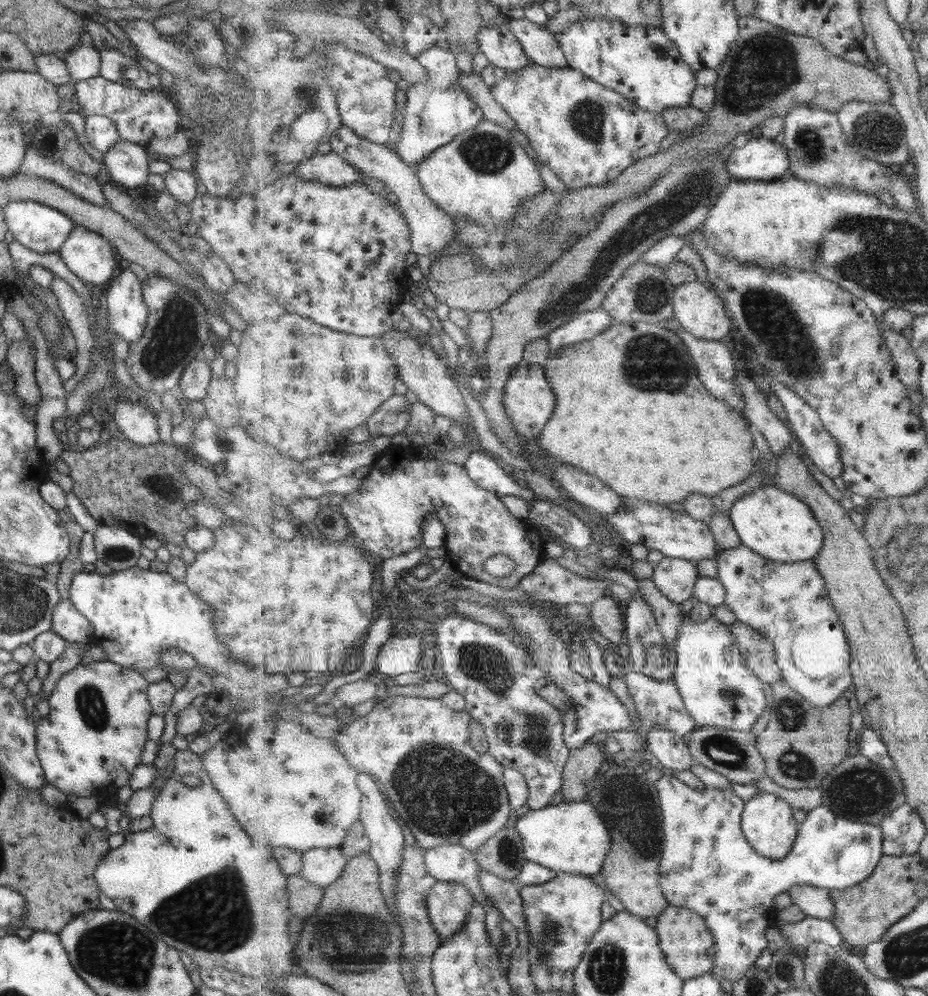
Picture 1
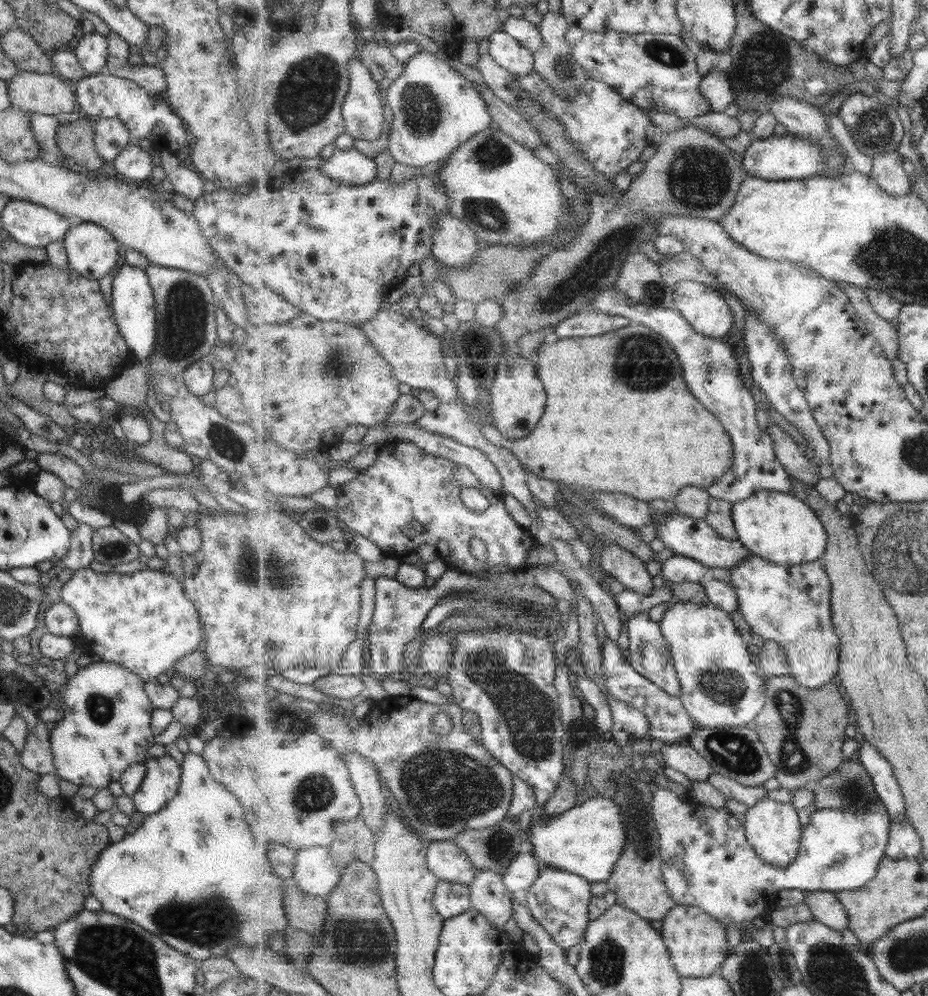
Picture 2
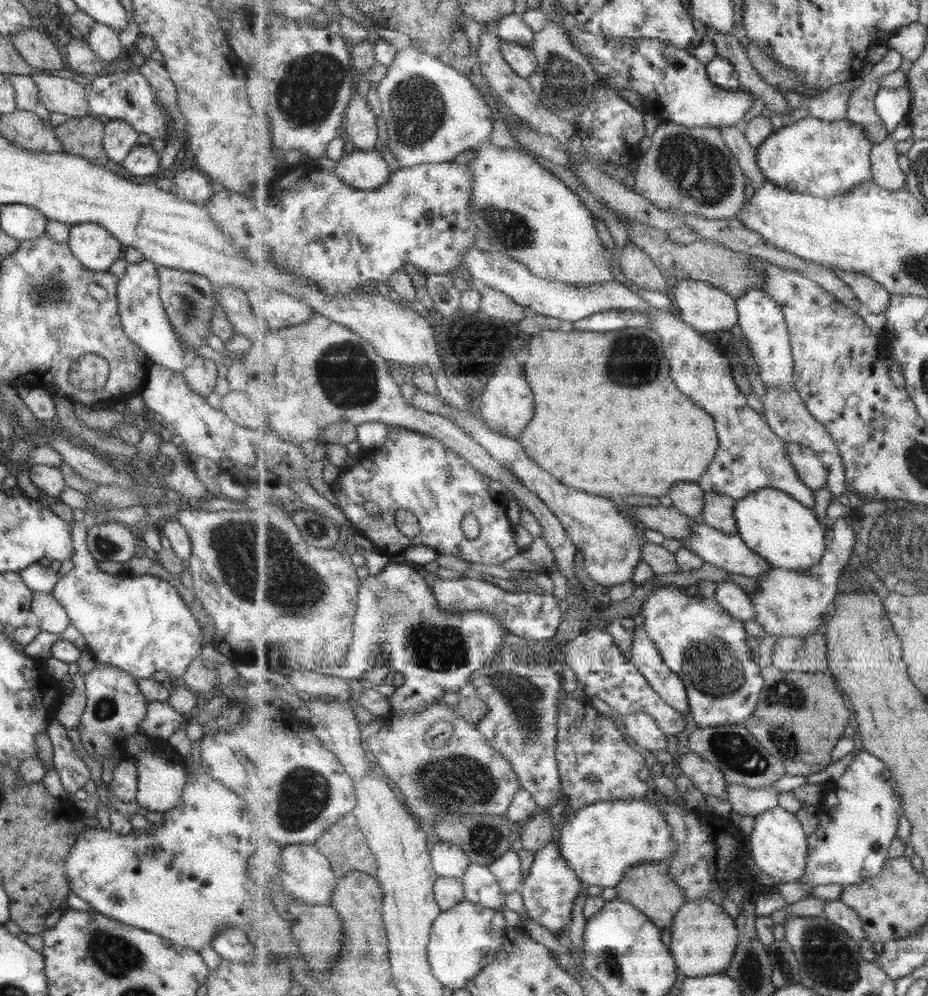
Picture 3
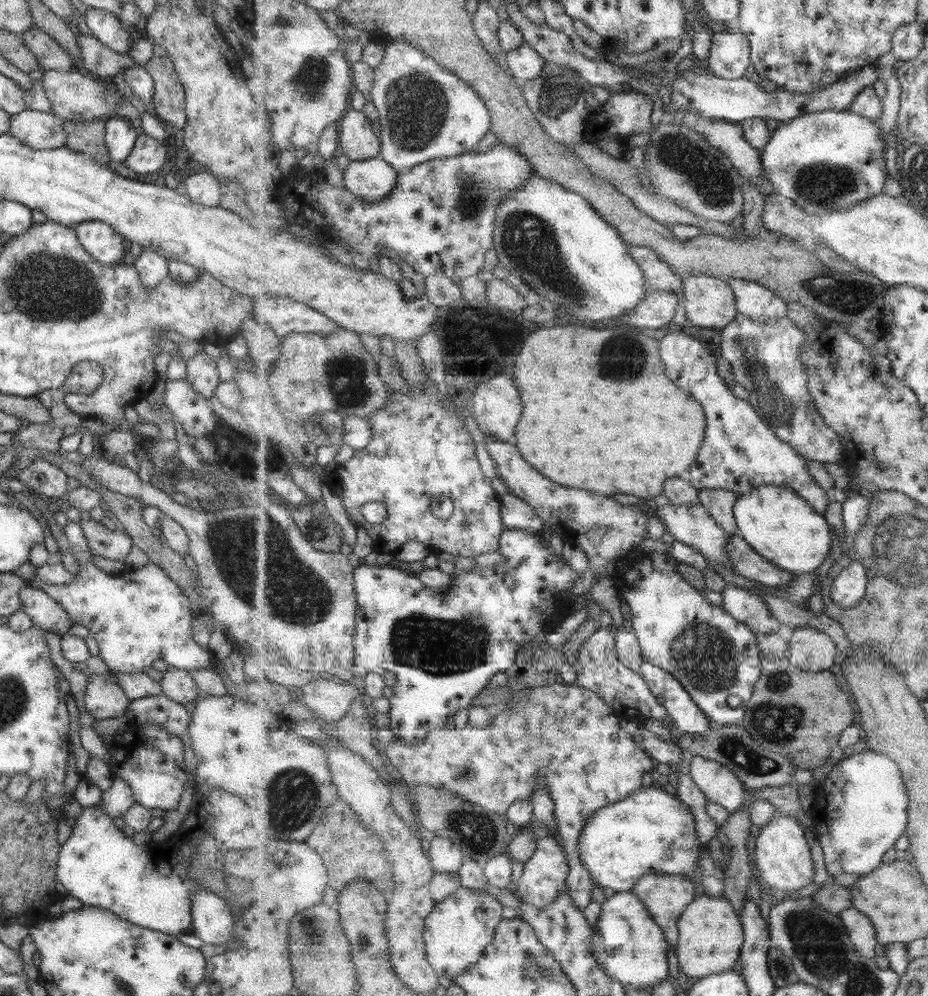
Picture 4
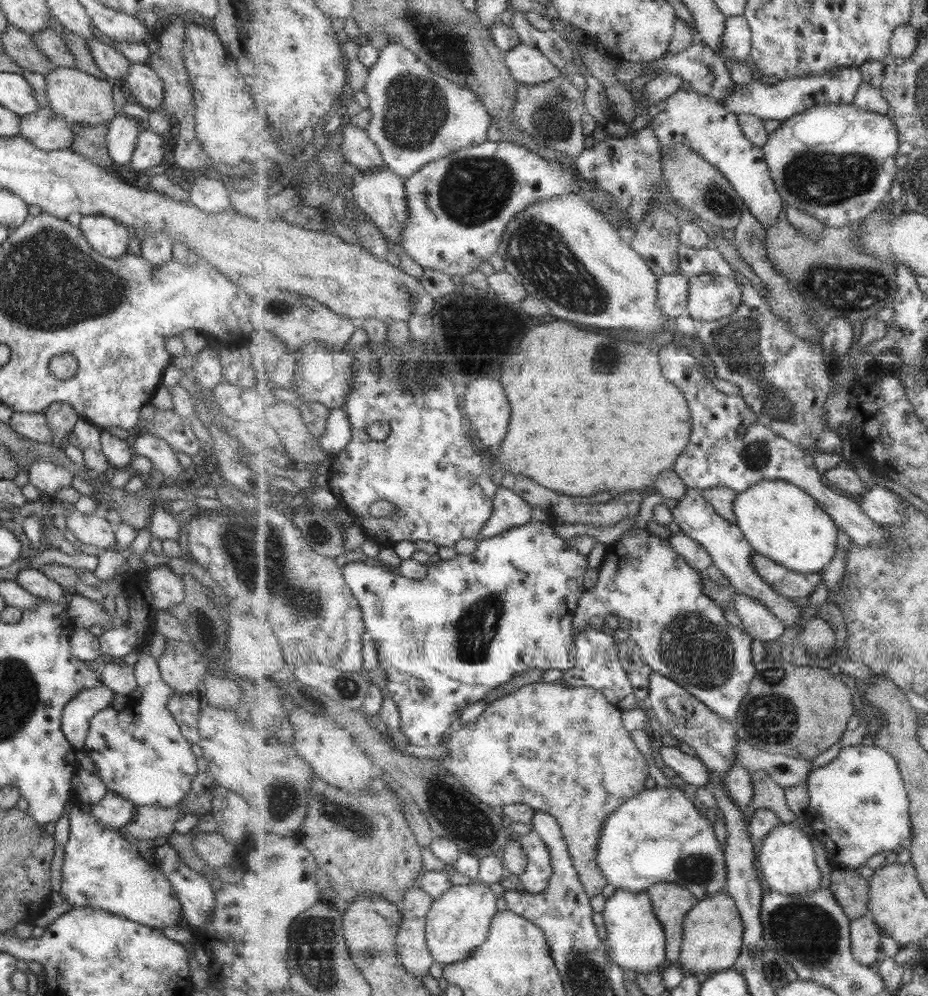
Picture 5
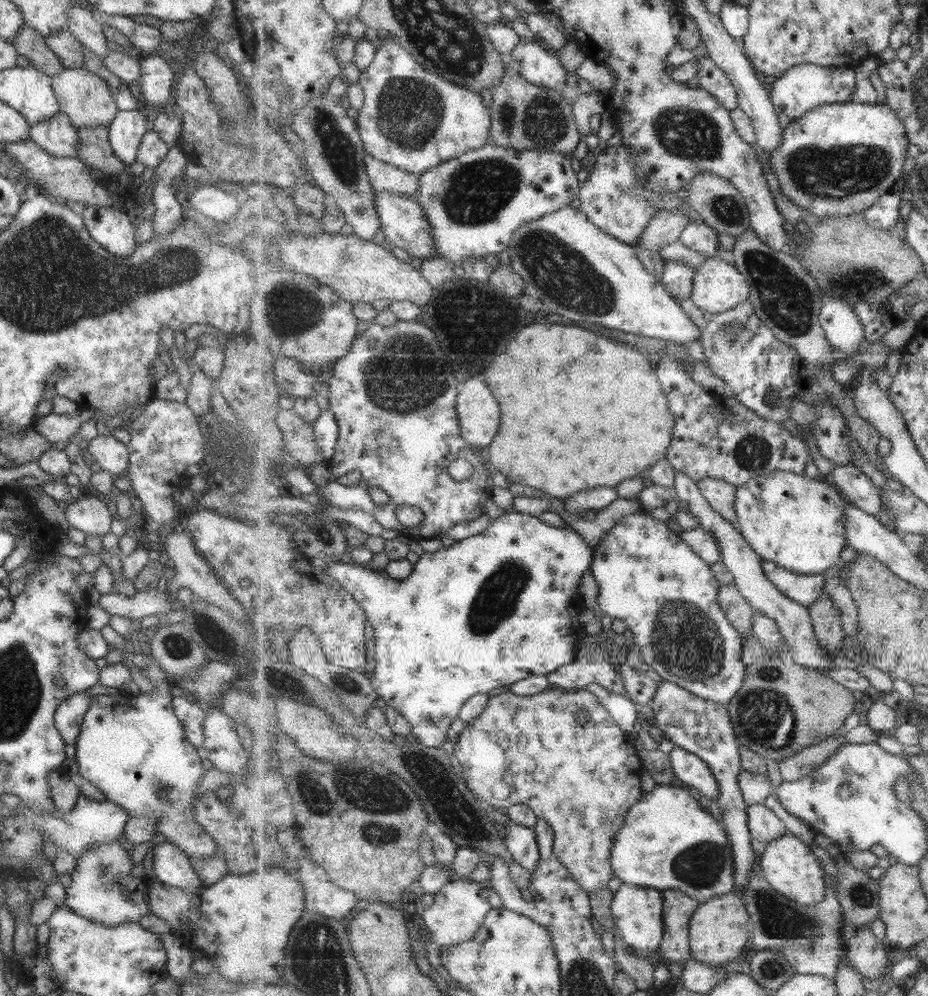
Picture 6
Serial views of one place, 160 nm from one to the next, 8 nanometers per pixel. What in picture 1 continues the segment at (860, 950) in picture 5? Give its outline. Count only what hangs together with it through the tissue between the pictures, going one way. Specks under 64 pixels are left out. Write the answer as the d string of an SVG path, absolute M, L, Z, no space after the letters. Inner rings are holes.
M799 884L788 892L793 904L799 906L809 917L833 921L836 906L829 889Z

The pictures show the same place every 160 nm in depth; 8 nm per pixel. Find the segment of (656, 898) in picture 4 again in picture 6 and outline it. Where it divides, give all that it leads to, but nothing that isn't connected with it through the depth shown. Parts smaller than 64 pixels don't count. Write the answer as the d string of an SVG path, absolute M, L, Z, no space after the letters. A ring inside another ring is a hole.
M667 888L663 890L664 899L664 925L666 926L666 933L661 945L661 956L669 961L675 962L681 966L685 966L693 958L691 956L690 945L690 923L694 916L694 912L700 907L701 902L691 898L688 894L681 890Z

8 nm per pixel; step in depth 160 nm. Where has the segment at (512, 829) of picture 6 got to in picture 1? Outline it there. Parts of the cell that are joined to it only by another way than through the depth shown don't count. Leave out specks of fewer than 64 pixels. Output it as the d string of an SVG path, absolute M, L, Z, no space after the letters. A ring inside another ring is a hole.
M558 872L555 878L539 885L524 886L520 889L524 904L525 924L529 932L531 947L537 952L538 962L547 966L553 980L557 980L568 970L575 972L575 968L581 964L584 954L593 942L595 934L603 926L603 912L601 906L605 902L605 889L593 882L591 877L583 875Z

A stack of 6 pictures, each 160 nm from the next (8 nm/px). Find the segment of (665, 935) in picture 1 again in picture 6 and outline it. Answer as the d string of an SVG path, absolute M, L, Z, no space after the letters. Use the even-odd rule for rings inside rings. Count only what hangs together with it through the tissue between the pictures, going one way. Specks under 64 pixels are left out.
M737 892L715 897L701 902L694 912L690 923L690 945L693 959L709 964L709 966L723 966L731 960L735 961L750 946L751 923L750 912L746 909L744 899Z

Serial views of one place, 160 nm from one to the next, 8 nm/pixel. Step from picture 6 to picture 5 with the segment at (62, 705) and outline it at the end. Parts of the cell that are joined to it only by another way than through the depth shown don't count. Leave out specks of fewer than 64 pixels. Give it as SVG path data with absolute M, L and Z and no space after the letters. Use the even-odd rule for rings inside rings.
M100 683L93 688L80 690L63 705L59 729L75 750L84 750L89 719L103 707L111 706L113 694L109 687Z

